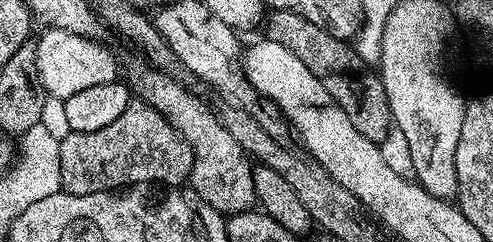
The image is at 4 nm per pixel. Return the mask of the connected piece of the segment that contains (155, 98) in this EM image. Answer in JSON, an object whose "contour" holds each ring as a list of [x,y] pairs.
{"contour":[[[148,68],[137,78],[140,97],[149,102],[174,126],[193,149],[191,187],[200,201],[215,208],[224,216],[254,209],[257,197],[253,183],[253,167],[245,149],[223,128],[218,111],[212,110],[197,94],[180,86],[169,72]]]}

